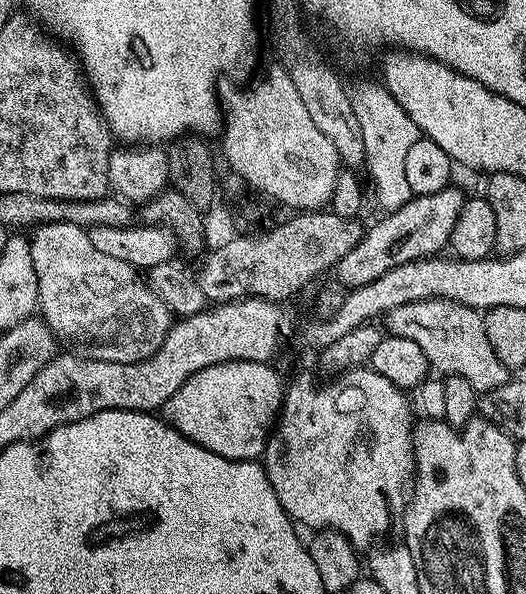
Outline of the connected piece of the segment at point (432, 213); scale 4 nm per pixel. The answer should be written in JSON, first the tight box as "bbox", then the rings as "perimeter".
{"bbox":[335,185,467,289],"perimeter":[[[456,185],[444,187],[439,193],[413,195],[406,198],[400,207],[394,207],[373,228],[362,234],[359,245],[347,253],[335,268],[336,282],[345,289],[361,287],[375,277],[383,277],[395,265],[407,265],[417,259],[427,259],[444,252],[449,247],[449,238],[459,219],[467,195]]]}

